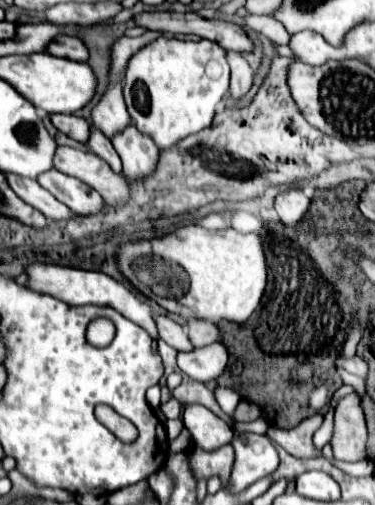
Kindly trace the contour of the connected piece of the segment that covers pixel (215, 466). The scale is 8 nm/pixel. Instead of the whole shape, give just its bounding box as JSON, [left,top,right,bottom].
[189,445,233,487]

